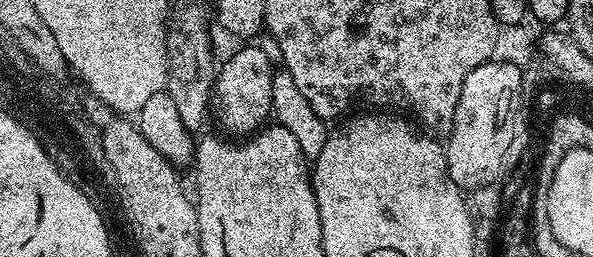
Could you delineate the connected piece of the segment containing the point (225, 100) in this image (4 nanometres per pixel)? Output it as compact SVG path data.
M244 44L222 66L214 81L211 97L212 112L219 122L234 136L248 136L255 133L271 115L272 80L274 67L269 54L258 44Z

